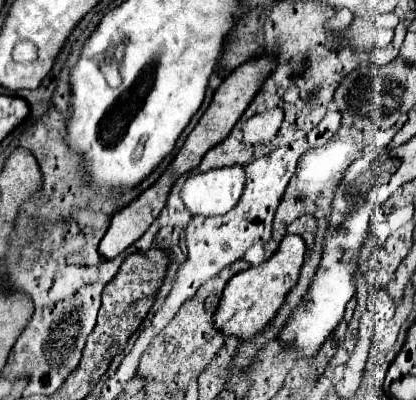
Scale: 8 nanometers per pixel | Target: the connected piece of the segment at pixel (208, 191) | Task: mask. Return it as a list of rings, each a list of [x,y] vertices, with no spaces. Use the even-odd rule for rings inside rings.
[[[243,166],[217,168],[189,176],[181,188],[181,200],[191,216],[223,216],[239,202],[243,188]]]

